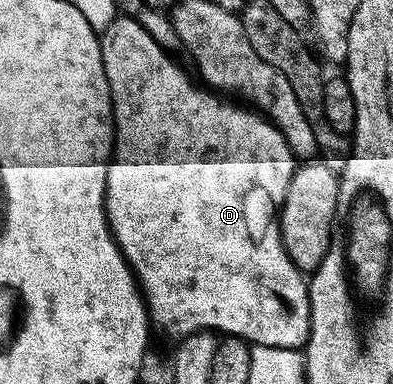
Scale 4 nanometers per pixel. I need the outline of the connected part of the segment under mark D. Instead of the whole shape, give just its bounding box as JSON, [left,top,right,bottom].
[100,16,312,350]

